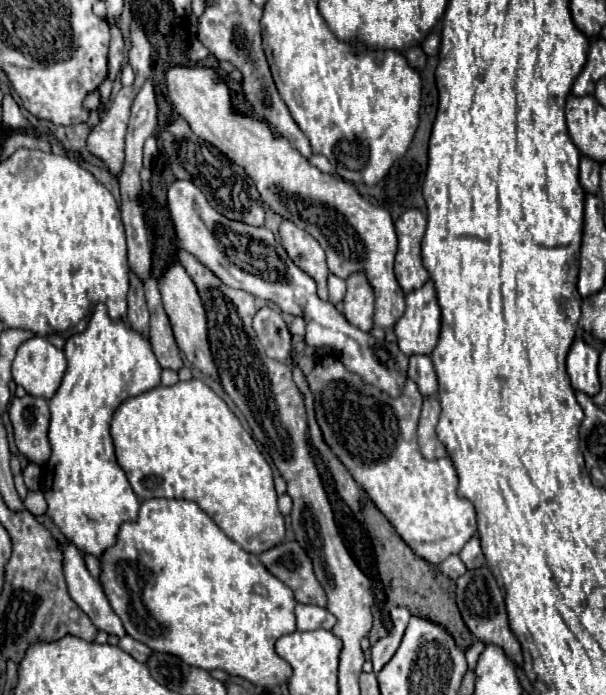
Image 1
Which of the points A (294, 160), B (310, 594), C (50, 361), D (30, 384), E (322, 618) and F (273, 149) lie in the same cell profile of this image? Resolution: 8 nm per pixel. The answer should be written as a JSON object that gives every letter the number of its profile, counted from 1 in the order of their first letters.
{"A":1,"B":2,"C":3,"D":3,"E":4,"F":1}

